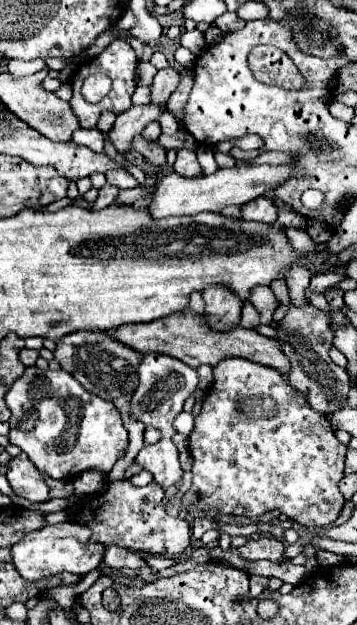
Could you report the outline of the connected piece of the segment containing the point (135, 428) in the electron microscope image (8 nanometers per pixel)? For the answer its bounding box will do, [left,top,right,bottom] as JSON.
[54,330,144,480]

